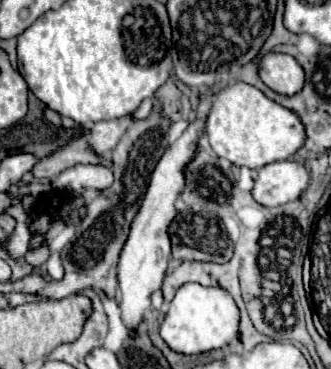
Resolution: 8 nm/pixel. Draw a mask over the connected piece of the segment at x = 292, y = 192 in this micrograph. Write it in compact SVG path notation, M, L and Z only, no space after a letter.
M272 162L258 170L252 196L262 206L282 206L300 198L308 186L308 172L302 162Z

